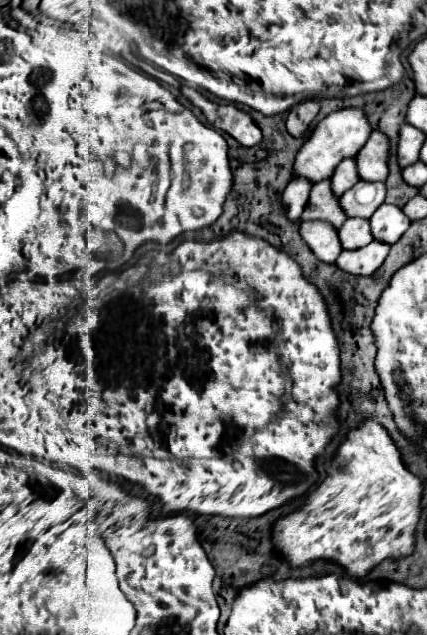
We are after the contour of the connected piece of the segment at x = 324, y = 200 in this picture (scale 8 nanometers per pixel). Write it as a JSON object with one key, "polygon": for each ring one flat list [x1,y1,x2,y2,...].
{"polygon":[[329,180,313,184,311,196,301,214,301,220,323,220,323,222,329,222,333,228,339,228,347,220,347,216,343,216,343,210,339,208,337,198,329,188]]}

